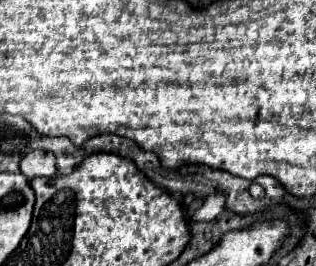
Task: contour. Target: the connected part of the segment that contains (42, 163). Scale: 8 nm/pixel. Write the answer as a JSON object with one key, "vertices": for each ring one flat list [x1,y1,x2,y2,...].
{"vertices":[[33,150,21,158,21,172,31,180,37,176,55,176,55,154,45,150]]}

